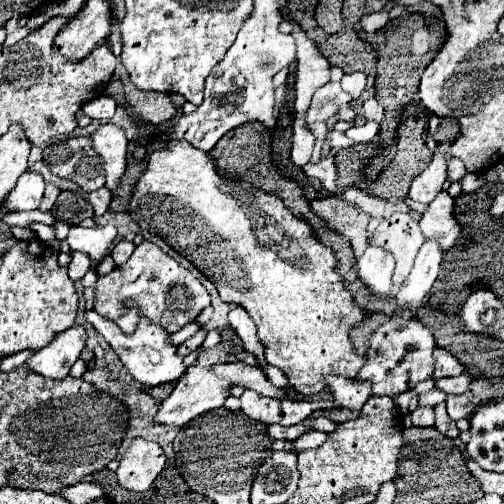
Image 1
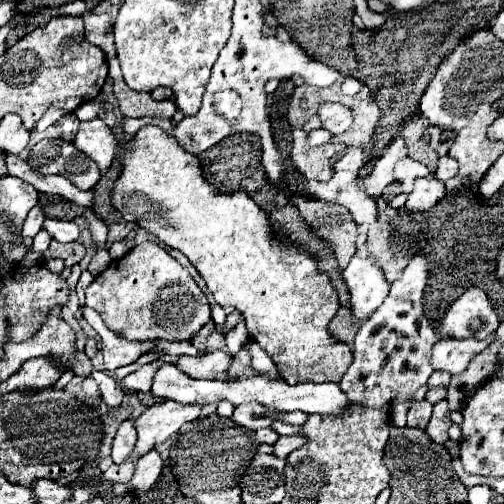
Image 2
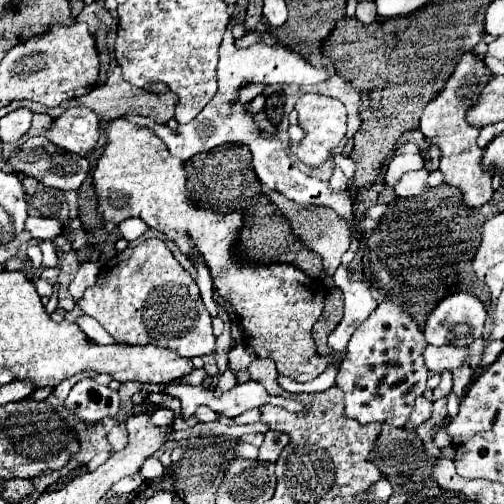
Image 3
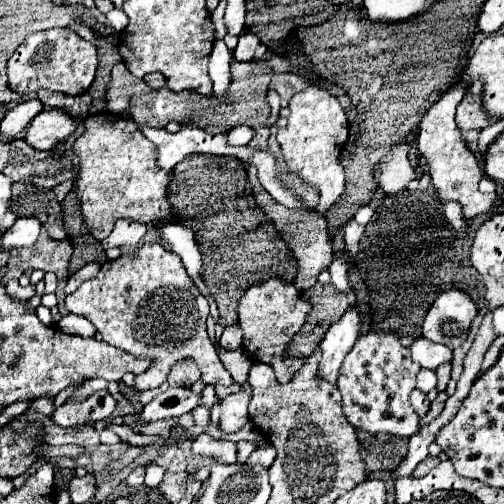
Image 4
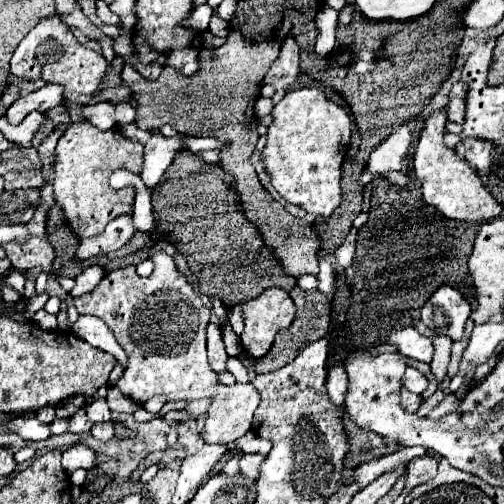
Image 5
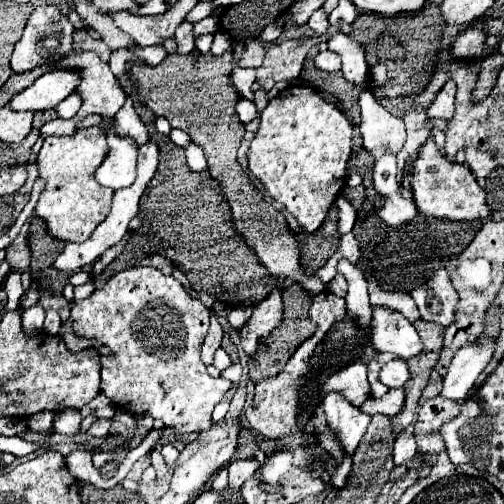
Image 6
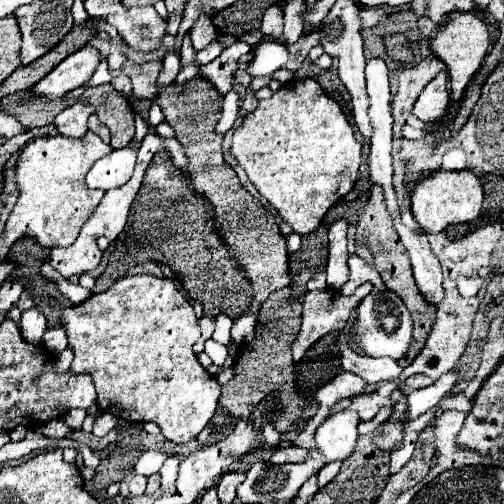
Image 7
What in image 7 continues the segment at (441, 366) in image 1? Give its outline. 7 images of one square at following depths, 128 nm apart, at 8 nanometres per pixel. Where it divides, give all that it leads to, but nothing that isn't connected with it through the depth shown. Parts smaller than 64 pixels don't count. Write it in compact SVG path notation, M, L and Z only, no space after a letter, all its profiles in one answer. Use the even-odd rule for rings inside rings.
M372 290L356 308L356 322L352 338L366 356L388 356L392 360L402 358L408 352L412 340L412 318L402 298L392 290Z

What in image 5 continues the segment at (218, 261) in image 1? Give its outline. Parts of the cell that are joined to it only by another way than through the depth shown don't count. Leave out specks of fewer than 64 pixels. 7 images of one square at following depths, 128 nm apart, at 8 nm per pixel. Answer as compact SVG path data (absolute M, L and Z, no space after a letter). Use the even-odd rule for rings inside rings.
M88 120L72 124L54 150L54 202L62 208L68 228L82 240L96 236L104 230L104 226L124 214L132 212L134 202L134 186L112 190L108 186L108 176L114 168L130 168L132 172L140 172L144 146L124 138L118 128L110 128L106 132L92 126ZM268 288L260 298L244 302L244 332L240 342L252 358L264 356L278 330L284 330L294 320L294 304L288 292Z

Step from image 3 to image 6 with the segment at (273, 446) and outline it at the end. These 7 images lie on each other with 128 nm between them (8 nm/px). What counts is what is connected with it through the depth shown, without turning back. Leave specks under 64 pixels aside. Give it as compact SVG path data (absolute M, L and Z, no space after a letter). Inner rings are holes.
M234 460L228 466L228 490L236 492L260 468L256 460Z

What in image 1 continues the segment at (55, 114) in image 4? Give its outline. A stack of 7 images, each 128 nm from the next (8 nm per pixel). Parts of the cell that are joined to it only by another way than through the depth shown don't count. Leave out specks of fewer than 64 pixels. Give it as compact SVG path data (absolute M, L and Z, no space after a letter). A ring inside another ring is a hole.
M102 124L96 132L90 134L92 148L102 158L102 166L106 172L106 188L114 190L120 176L126 168L126 136L124 130L114 124Z

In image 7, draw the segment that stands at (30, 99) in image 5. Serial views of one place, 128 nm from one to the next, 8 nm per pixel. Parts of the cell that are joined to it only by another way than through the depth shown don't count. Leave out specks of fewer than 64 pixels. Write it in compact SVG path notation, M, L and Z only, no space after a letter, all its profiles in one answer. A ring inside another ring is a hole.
M84 46L64 58L48 76L44 76L32 90L38 96L48 96L48 98L58 98L68 94L74 88L84 86L90 82L92 74L96 72L102 56L94 46Z

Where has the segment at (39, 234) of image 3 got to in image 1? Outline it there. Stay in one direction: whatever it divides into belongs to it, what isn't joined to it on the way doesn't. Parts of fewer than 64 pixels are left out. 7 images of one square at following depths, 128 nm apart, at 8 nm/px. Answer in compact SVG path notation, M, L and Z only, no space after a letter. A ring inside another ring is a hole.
M106 224L104 228L72 226L66 236L66 242L72 250L80 250L96 262L100 262L100 258L106 256L106 250L114 244L114 240L116 240L116 228L112 224Z

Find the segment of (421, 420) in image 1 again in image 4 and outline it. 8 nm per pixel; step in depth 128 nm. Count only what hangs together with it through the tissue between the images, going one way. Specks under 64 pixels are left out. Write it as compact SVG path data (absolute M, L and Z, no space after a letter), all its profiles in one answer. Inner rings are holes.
M414 390L414 392L410 394L410 404L414 406L414 410L416 410L416 414L418 414L420 418L428 412L428 406L430 406L430 402L428 402L426 394L424 394L424 392L420 392L420 390Z

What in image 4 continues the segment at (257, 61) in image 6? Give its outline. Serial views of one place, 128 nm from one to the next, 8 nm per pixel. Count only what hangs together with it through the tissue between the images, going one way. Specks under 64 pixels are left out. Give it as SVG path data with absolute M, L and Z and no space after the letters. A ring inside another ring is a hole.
M232 58L230 62L230 88L224 98L218 98L214 94L200 94L196 90L184 90L184 92L172 92L170 88L162 86L158 90L144 86L146 84L142 78L136 78L134 74L128 72L126 64L120 62L112 70L112 80L106 92L106 106L110 112L120 114L120 110L128 110L132 114L132 120L136 126L154 126L154 128L164 128L168 122L178 122L178 124L188 124L188 126L252 126L254 128L254 138L250 140L250 148L266 148L266 140L270 136L270 130L266 126L270 118L270 106L266 102L266 90L268 82L272 78L272 68L268 64L260 64L256 60L248 62L238 62ZM246 162L246 172L248 172L248 180L252 184L252 194L254 194L254 200L258 204L258 208L264 212L266 218L270 218L274 222L274 228L276 232L280 234L280 238L286 240L294 260L296 260L296 266L298 266L298 274L294 278L294 286L298 290L306 290L306 288L312 288L316 284L316 276L318 272L322 272L334 258L334 250L332 250L332 242L330 242L330 236L328 236L328 230L326 230L326 220L322 214L318 214L316 210L304 210L304 208L286 208L282 206L280 202L276 202L264 188L262 184L258 182L258 176L256 176L256 166L252 162Z

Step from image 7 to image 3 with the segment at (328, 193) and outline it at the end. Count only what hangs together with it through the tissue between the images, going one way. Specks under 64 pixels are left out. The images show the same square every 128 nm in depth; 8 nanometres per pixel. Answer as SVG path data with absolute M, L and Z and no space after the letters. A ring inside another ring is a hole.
M304 94L304 96L298 98L294 108L298 112L298 126L304 130L306 136L300 142L290 140L290 152L302 164L318 168L334 156L334 148L346 136L346 108L340 100L328 98L328 96L322 96L322 94ZM334 166L332 176L330 176L330 188L332 190L340 190L340 188L346 188L346 186L348 186L348 178L344 176L344 172L340 168Z

